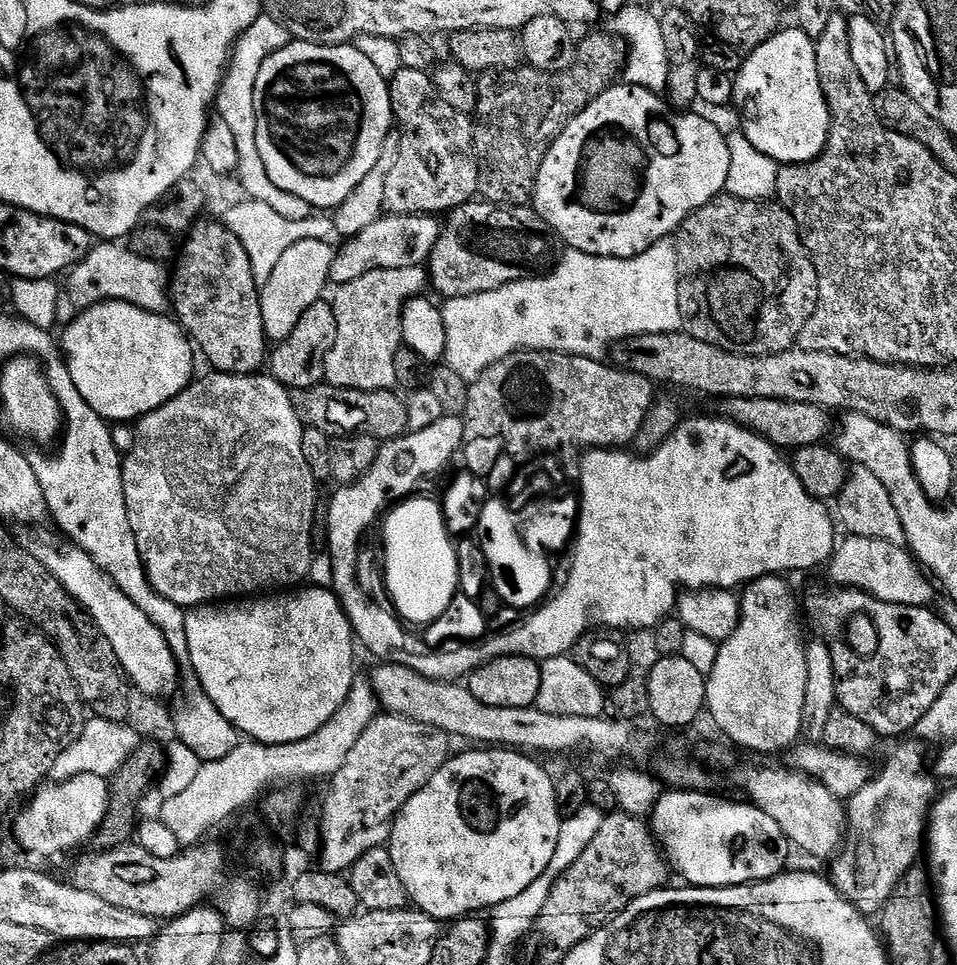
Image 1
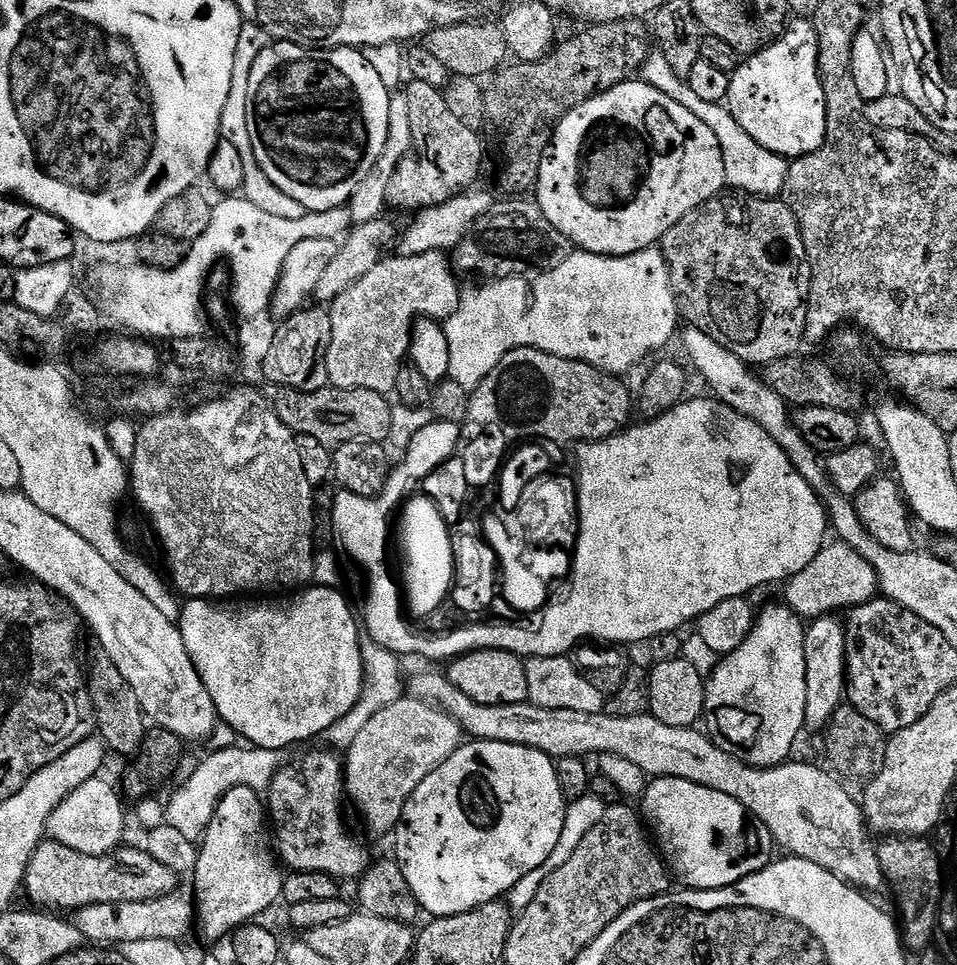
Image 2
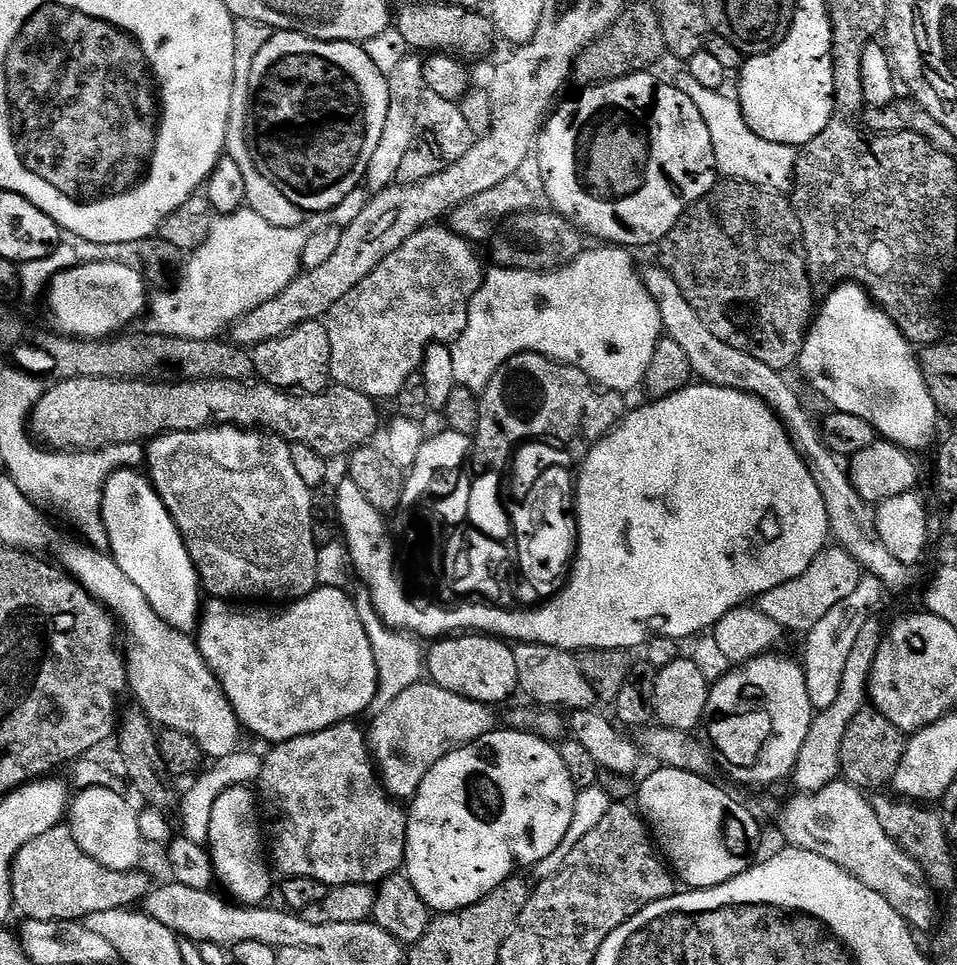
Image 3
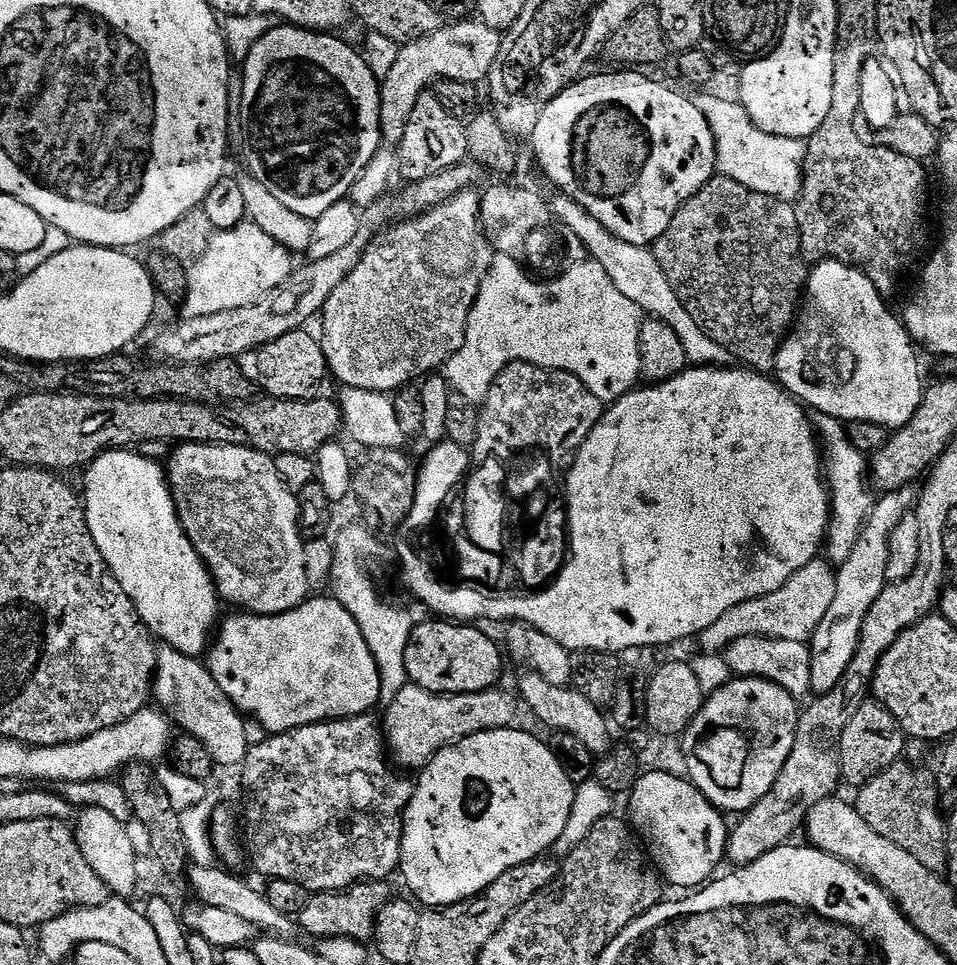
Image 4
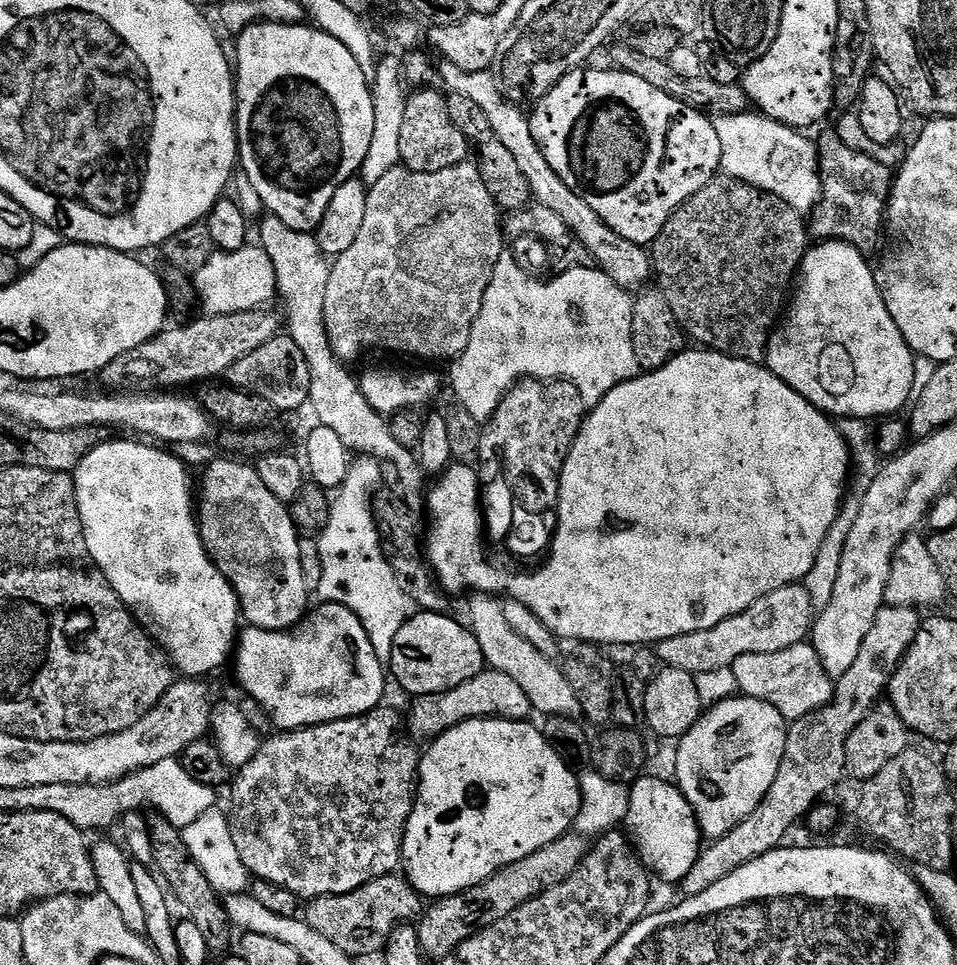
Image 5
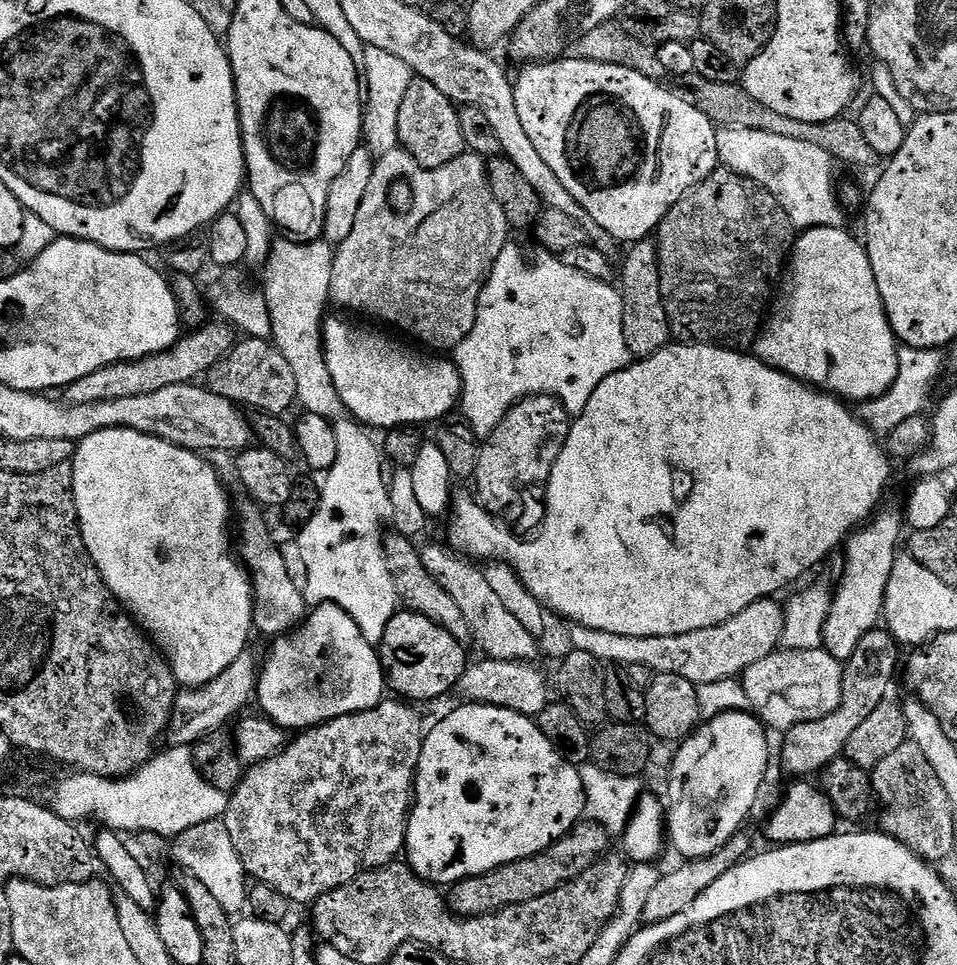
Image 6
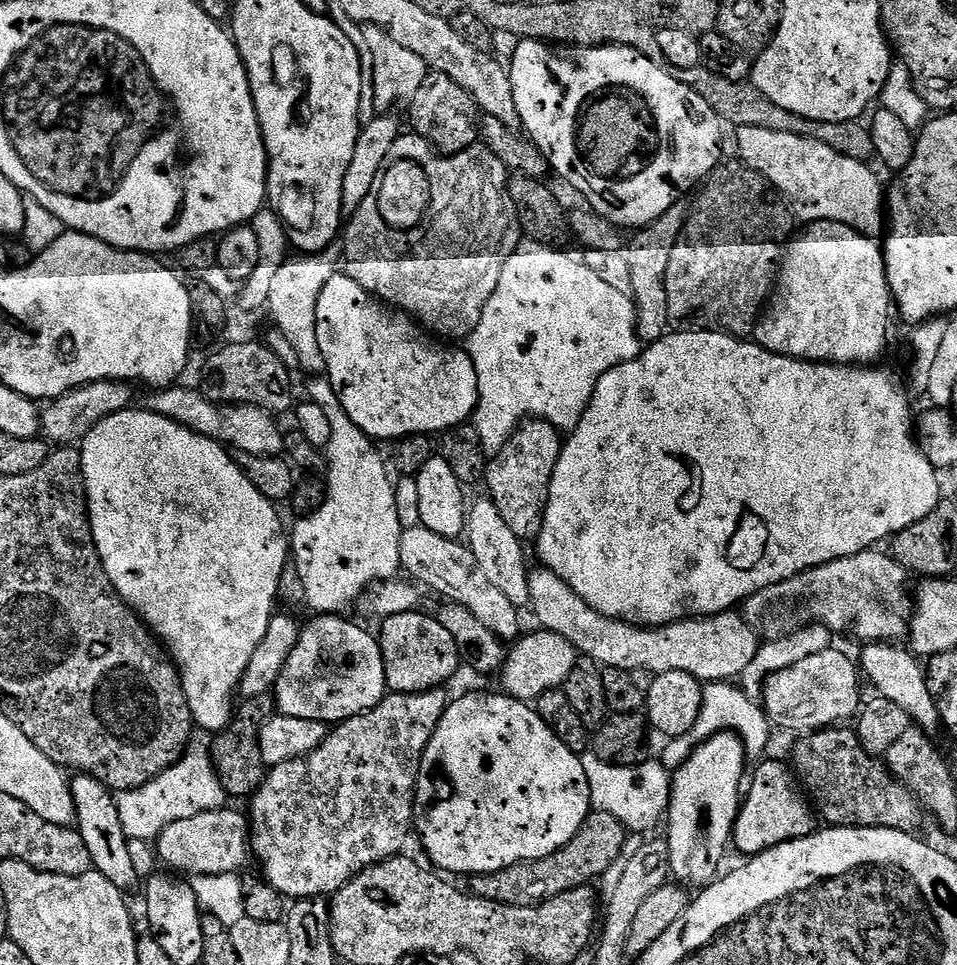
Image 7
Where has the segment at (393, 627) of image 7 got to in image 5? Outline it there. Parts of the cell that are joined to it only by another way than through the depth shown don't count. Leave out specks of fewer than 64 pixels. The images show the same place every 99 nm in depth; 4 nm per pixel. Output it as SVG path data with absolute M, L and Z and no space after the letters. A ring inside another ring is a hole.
M420 610L409 615L402 630L398 630L398 638L394 638L392 647L390 672L409 692L409 697L449 692L454 690L454 686L462 686L462 682L470 682L470 678L486 671L478 638L471 627L461 624L452 614Z

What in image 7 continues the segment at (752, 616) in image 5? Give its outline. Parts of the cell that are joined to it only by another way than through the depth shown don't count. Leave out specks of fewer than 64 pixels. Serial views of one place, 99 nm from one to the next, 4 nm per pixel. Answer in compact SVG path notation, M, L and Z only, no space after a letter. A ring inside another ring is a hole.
M539 570L526 580L532 612L541 629L561 636L574 645L581 657L589 656L601 669L617 668L624 673L681 672L701 682L728 682L744 672L754 645L748 641L750 632L735 611L719 612L717 616L702 616L680 620L676 624L637 626L620 620L610 620L598 614L578 598L552 572Z

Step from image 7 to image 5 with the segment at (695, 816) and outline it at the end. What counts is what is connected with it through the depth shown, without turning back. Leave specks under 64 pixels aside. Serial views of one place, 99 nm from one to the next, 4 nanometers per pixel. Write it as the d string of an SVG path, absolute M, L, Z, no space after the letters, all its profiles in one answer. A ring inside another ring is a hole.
M735 694L711 705L701 715L699 722L685 736L680 737L675 745L677 748L674 780L680 793L696 811L701 833L709 841L720 840L727 832L737 828L745 818L754 814L762 798L766 798L770 786L774 786L774 778L778 778L778 770L786 754L789 727L789 721L785 720L783 714L770 702Z

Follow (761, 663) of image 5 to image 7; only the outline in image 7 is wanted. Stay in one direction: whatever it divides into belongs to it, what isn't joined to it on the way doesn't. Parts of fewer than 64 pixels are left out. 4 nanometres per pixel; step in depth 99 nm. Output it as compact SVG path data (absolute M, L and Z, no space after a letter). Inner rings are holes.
M827 650L813 657L802 659L786 669L778 670L763 681L764 704L762 712L769 725L789 728L798 734L814 733L817 730L836 726L839 720L851 721L862 707L860 688L856 685L858 668L835 650Z

